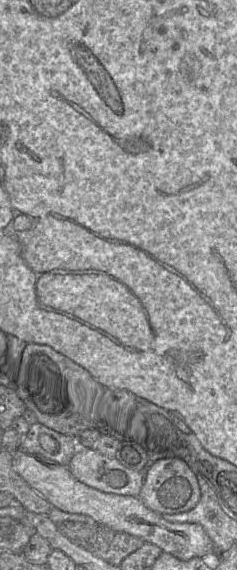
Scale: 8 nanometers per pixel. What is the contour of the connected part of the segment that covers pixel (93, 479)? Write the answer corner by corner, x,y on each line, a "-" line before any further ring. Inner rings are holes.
79,447
67,466
76,479
103,492
138,496
142,487
143,477
139,471
123,465
113,453
103,453
92,447

